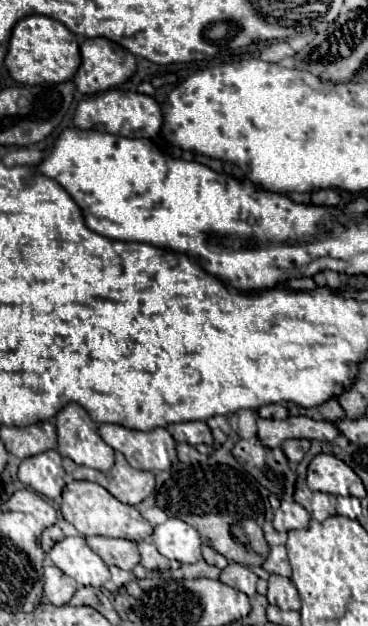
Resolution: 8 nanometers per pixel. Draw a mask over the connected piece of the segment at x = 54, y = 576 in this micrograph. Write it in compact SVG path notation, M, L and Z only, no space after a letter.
M52 563L44 565L44 595L50 599L52 605L66 605L76 589L78 583L72 577L64 575Z

